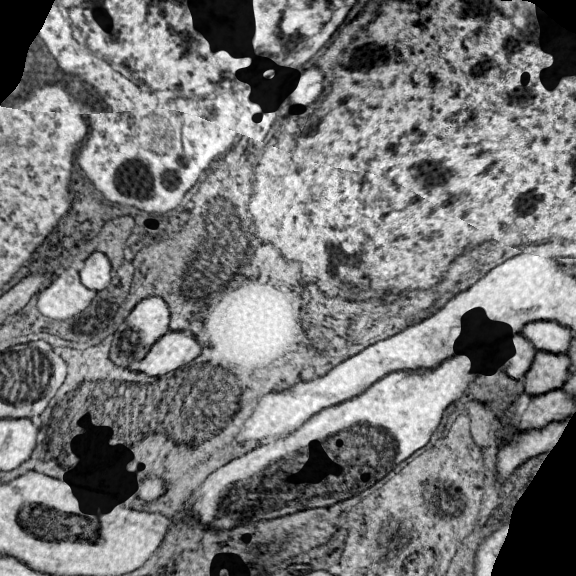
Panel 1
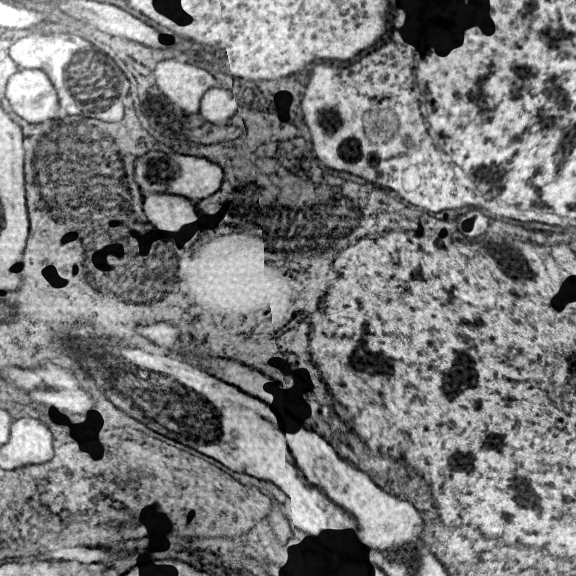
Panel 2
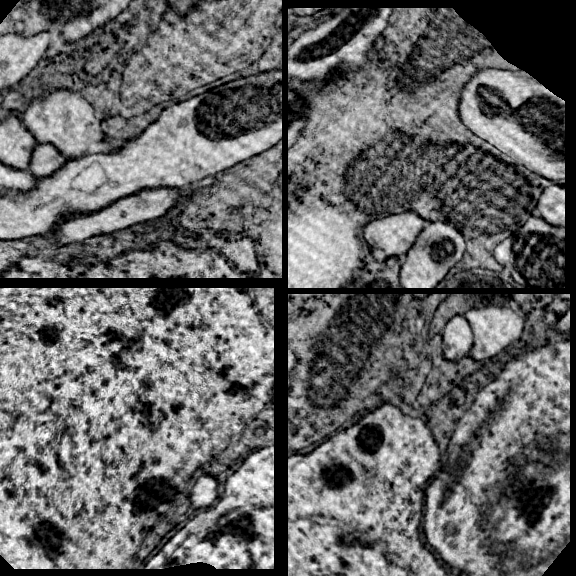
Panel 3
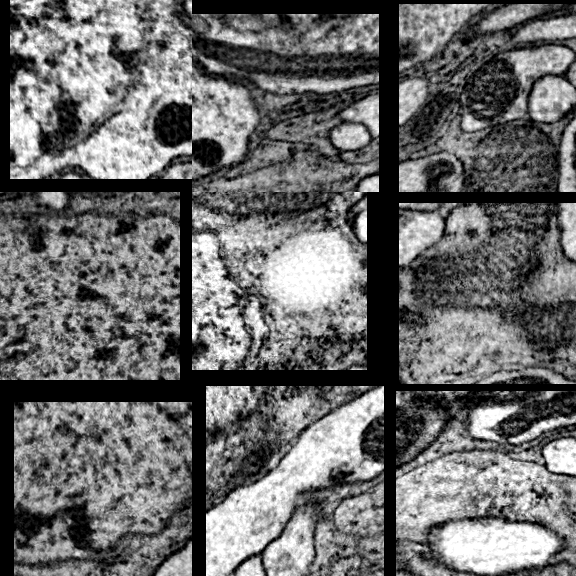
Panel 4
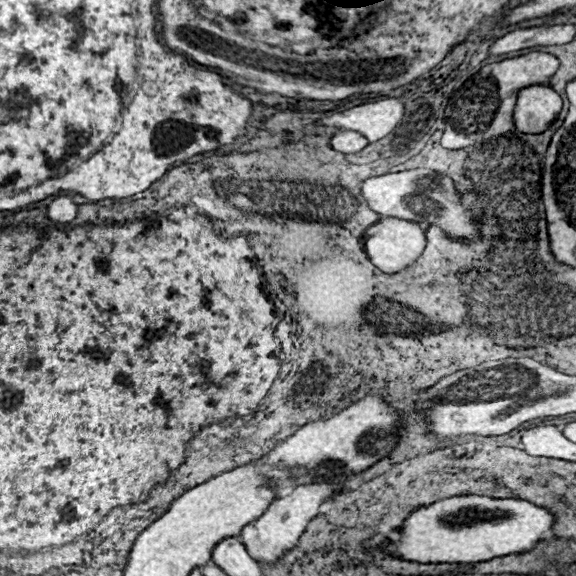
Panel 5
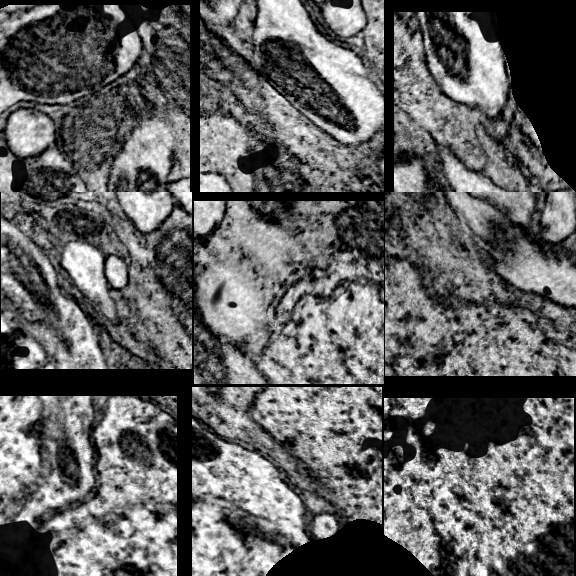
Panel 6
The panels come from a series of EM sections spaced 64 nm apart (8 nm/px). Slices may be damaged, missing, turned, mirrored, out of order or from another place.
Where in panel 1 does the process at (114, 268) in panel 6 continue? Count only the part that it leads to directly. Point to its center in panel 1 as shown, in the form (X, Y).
(96, 276)

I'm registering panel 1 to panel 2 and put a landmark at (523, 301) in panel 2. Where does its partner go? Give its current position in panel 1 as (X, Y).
(407, 72)

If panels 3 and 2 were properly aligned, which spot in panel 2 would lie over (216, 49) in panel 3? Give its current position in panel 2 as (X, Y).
(153, 466)

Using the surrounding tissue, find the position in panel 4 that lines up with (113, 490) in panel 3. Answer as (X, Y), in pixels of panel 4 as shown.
(18, 267)

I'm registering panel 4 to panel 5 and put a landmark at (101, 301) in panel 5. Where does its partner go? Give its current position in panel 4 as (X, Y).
(81, 286)

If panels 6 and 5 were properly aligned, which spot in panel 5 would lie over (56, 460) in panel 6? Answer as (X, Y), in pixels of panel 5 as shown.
(195, 28)

